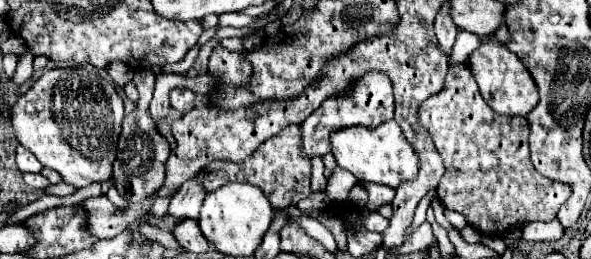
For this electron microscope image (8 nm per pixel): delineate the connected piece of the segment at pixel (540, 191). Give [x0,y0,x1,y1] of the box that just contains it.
[419,65,571,235]

